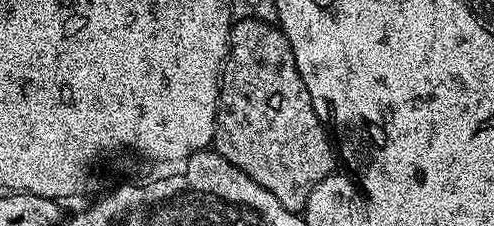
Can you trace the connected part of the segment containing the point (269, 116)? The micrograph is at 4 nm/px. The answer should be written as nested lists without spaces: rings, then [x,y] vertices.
[[[260,19],[235,20],[231,24],[228,64],[220,78],[218,121],[214,125],[212,145],[228,163],[244,171],[248,179],[276,195],[285,209],[305,210],[312,187],[335,172],[336,149],[331,134],[316,115],[316,107],[312,107],[312,95],[308,95],[308,87],[304,87],[304,79],[300,79],[296,55],[277,24]]]

